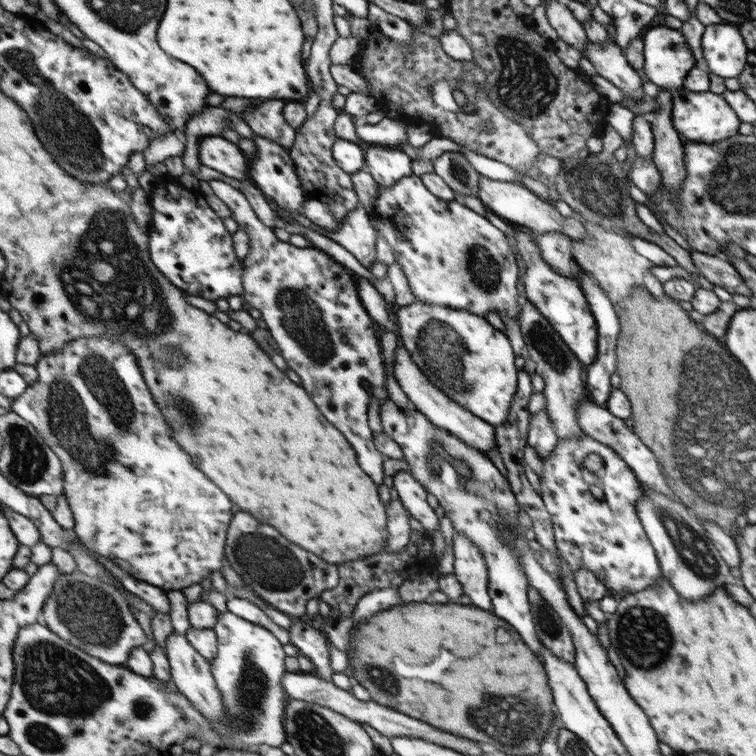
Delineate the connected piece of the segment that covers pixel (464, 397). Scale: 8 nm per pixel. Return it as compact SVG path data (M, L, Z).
M414 302L410 306L395 308L393 319L400 328L399 344L410 352L414 364L418 365L436 388L440 388L446 396L450 397L450 400L458 402L462 408L488 424L496 426L508 420L510 406L516 394L516 366L514 366L514 352L510 348L508 336L504 336L502 331L496 330L477 313L462 308L446 308L438 304Z

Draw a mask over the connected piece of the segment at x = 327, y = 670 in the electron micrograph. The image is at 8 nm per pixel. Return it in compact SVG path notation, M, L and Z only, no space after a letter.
M299 619L288 626L290 630L290 644L298 649L298 654L306 656L315 666L314 674L330 681L332 680L332 666L330 666L330 652L328 652L328 640L318 625L313 626L309 621L301 622Z

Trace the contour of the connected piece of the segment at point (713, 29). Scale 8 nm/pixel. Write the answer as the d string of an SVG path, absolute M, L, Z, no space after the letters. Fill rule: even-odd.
M728 23L705 26L702 50L708 68L721 78L737 78L744 71L748 50L738 26Z

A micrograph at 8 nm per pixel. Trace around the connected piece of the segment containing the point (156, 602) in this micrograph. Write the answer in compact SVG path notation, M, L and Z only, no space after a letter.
M90 551L93 556L97 556L99 560L118 578L128 591L138 594L140 598L144 598L146 602L152 604L159 612L172 612L172 601L170 601L169 592L150 584L144 580L138 580L136 576L125 572L119 565L116 565L114 560L106 559L104 556L98 555Z

